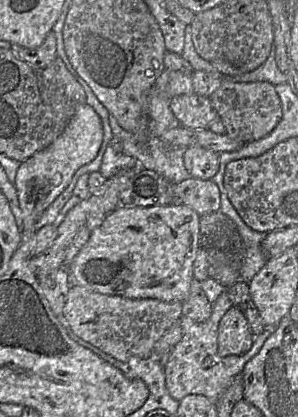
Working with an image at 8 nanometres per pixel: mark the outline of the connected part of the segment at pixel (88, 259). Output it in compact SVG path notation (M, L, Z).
M184 204L117 207L91 231L88 241L70 263L72 284L108 295L184 302L193 279L194 261L203 245L199 220L200 215Z

